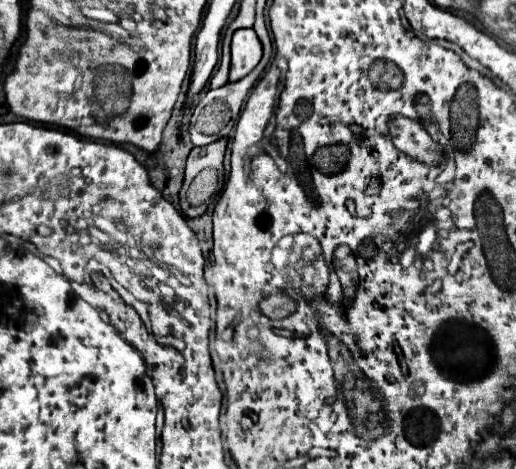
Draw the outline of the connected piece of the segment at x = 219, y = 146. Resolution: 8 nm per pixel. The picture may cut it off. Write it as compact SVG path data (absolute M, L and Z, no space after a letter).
M219 138L207 146L193 148L189 158L187 158L187 170L185 170L185 182L181 188L181 198L185 196L191 180L203 170L203 168L217 168L223 172L223 158L225 158L225 148L227 148L227 138Z

